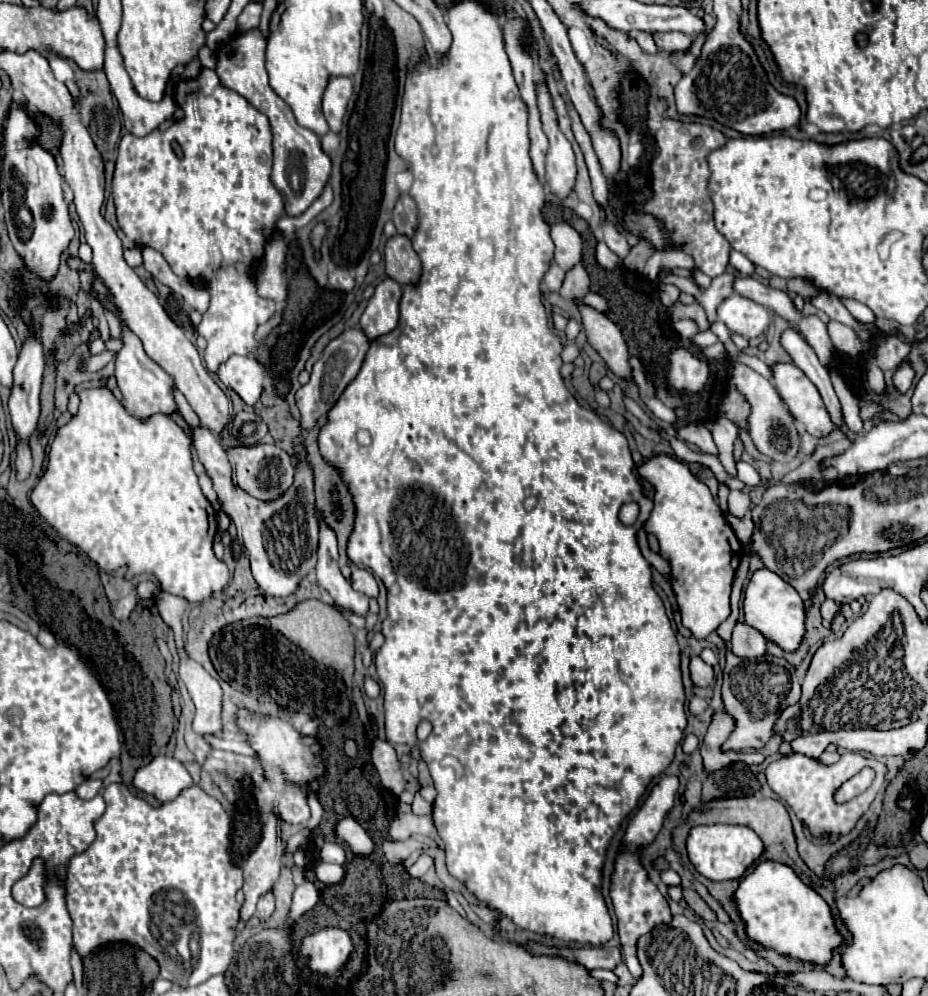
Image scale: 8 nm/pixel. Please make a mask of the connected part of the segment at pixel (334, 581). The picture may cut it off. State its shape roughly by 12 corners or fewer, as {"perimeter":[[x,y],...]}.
{"perimeter":[[317,516],[315,574],[335,604],[365,616],[369,598],[355,592],[337,564],[337,538]]}

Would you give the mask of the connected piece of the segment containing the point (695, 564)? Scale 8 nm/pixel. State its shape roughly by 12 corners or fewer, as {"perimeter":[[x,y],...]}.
{"perimeter":[[663,454],[645,528],[669,562],[683,626],[731,614],[743,546],[705,482]]}

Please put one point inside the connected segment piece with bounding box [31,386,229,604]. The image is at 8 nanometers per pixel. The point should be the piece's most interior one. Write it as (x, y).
(122, 489)

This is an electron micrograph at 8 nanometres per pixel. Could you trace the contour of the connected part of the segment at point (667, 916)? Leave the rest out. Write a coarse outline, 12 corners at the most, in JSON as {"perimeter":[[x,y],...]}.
{"perimeter":[[663,776],[623,834],[609,896],[623,962],[641,976],[639,936],[669,924],[641,848],[673,806],[679,780]]}

